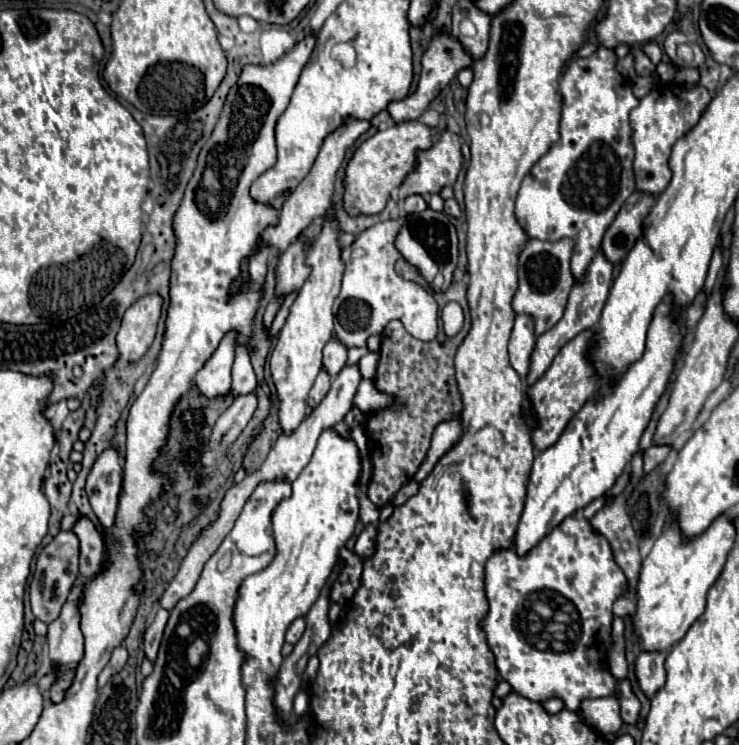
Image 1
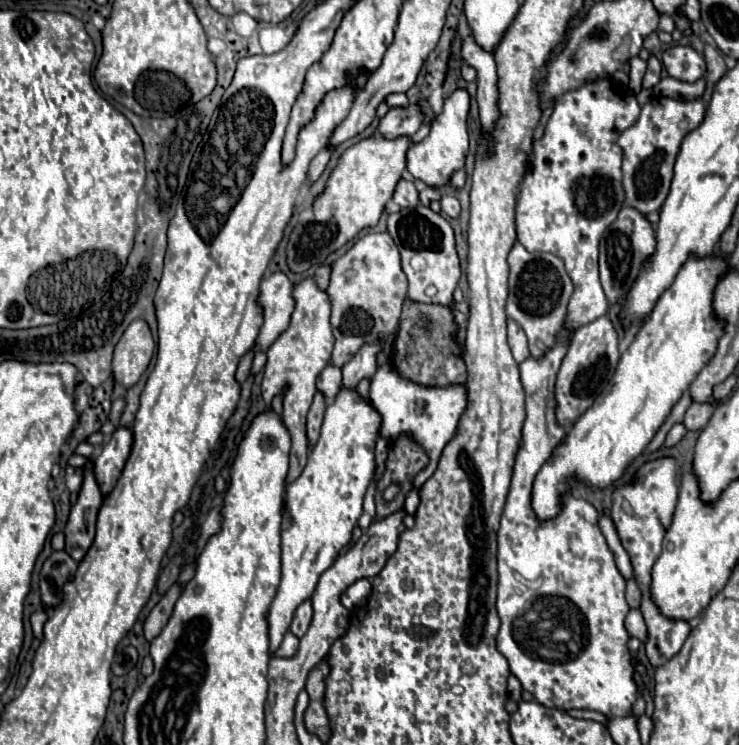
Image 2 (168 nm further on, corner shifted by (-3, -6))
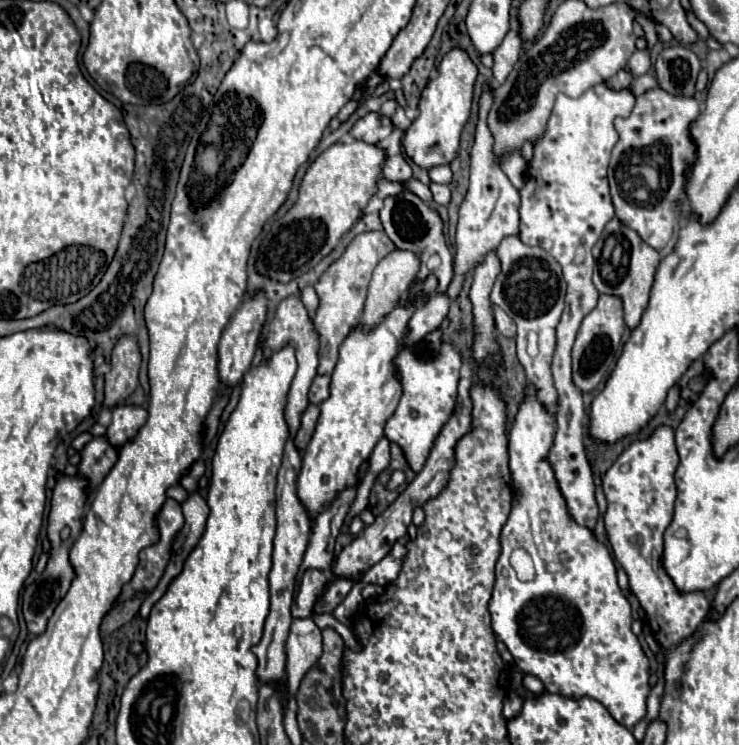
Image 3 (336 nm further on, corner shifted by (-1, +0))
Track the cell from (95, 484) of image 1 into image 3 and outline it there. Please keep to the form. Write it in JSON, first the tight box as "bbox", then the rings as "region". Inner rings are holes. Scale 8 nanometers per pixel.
{"bbox":[106,405,146,447],"region":[[[118,405],[112,409],[112,423],[106,431],[106,437],[112,445],[120,447],[126,441],[130,441],[138,429],[146,423],[146,409],[140,405]]]}

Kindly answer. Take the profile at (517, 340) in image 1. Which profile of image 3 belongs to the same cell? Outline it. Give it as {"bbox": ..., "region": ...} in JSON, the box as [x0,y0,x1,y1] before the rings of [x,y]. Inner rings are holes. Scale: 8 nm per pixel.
{"bbox":[492,305,516,337],"region":[[[492,305],[492,315],[494,315],[494,325],[496,325],[496,329],[498,329],[504,337],[514,337],[516,325],[514,325],[514,321],[512,321],[498,305]]]}

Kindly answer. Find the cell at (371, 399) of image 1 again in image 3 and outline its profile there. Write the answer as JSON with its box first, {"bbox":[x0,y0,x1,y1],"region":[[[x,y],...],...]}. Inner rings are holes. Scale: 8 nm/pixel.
{"bbox":[384,345,462,473],"region":[[[442,345],[442,349],[428,359],[420,359],[412,349],[402,349],[394,363],[398,365],[398,375],[402,377],[402,397],[394,415],[386,423],[384,435],[388,441],[400,445],[410,469],[418,473],[424,467],[440,429],[450,419],[454,409],[462,359],[452,345]]]}

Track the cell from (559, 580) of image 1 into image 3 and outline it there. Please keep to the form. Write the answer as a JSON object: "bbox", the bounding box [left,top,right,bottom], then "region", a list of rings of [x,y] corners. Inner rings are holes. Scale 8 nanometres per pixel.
{"bbox":[488,385,650,729],"region":[[[528,385],[526,399],[520,405],[508,441],[510,473],[518,497],[512,501],[510,517],[500,535],[502,553],[496,563],[494,591],[488,603],[492,629],[512,653],[516,667],[522,673],[536,675],[548,693],[558,693],[564,697],[594,697],[620,725],[632,729],[646,715],[646,697],[650,693],[650,661],[644,655],[638,637],[630,629],[632,609],[618,587],[616,567],[610,551],[594,537],[590,529],[580,527],[570,517],[566,501],[562,493],[558,493],[554,473],[550,465],[546,465],[546,453],[554,441],[554,429],[556,419],[536,399],[534,387]],[[514,549],[524,549],[532,557],[536,569],[534,581],[524,583],[516,577],[516,571],[510,565],[510,555]]]}

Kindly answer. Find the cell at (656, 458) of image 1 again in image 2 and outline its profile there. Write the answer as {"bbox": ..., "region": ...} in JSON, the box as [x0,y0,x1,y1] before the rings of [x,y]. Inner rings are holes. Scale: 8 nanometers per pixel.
{"bbox":[664,423,686,447],"region":[[[682,423],[674,425],[674,427],[670,429],[670,433],[668,433],[668,437],[666,437],[664,447],[674,447],[678,441],[682,441],[682,437],[684,437],[684,435],[686,435],[686,427],[684,427]]]}

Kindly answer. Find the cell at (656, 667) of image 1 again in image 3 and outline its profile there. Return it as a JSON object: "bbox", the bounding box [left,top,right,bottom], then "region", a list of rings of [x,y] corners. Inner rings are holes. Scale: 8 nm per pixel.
{"bbox":[604,425,710,649],"region":[[[660,425],[648,439],[638,439],[622,451],[604,475],[604,493],[608,499],[604,521],[614,559],[626,571],[630,589],[648,613],[650,629],[664,649],[672,649],[690,637],[704,623],[710,611],[710,601],[704,591],[678,591],[662,567],[664,531],[672,523],[676,501],[676,467],[678,451],[674,443],[674,429]]]}

